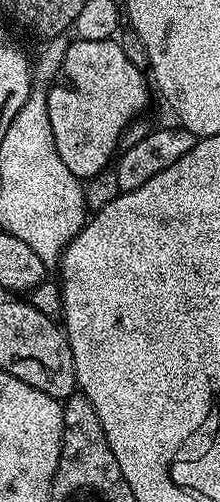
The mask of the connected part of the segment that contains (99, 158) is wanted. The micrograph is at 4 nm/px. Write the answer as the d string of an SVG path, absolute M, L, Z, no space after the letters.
M74 39L67 44L62 69L49 86L46 98L56 151L60 151L60 159L64 159L64 167L72 175L89 179L111 164L122 132L143 112L150 97L149 88L147 74L128 60L117 40Z

